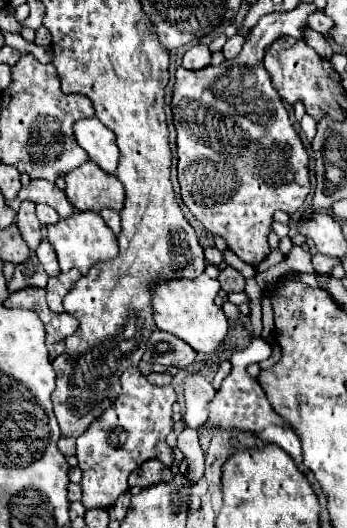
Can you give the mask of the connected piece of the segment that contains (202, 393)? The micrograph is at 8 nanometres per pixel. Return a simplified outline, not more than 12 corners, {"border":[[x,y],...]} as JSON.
{"border":[[199,374],[185,378],[185,424],[207,420],[215,388]]}

